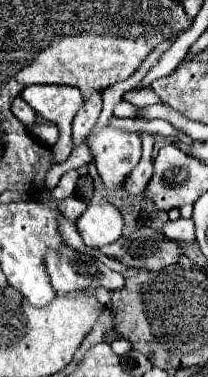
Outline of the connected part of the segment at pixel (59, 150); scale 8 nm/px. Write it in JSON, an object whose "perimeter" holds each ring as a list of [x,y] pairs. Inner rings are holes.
{"perimeter":[[[27,86],[21,98],[59,128],[59,144],[51,148],[51,156],[55,164],[63,164],[71,154],[71,122],[83,100],[81,92],[73,86]]]}

